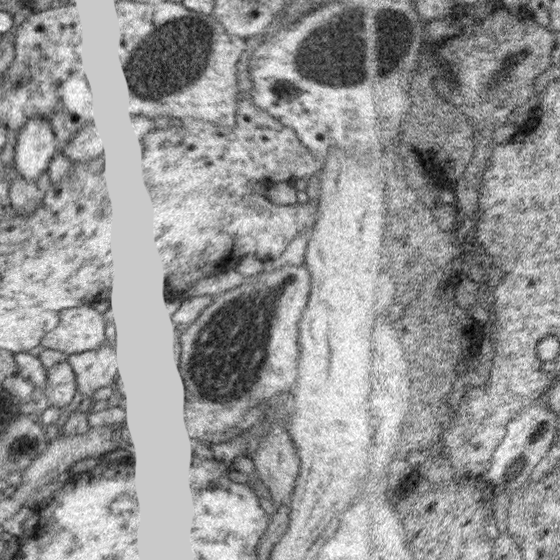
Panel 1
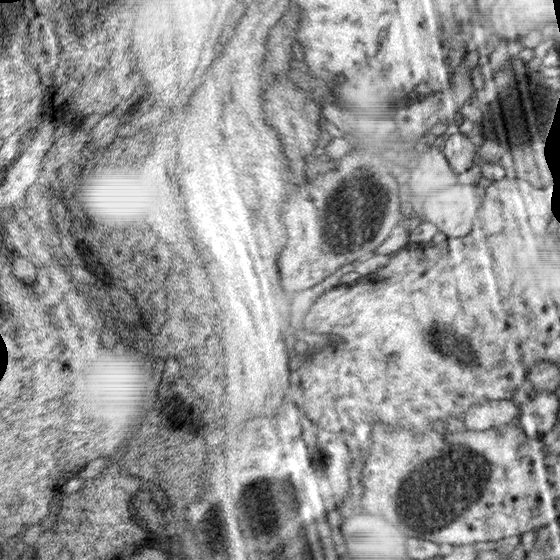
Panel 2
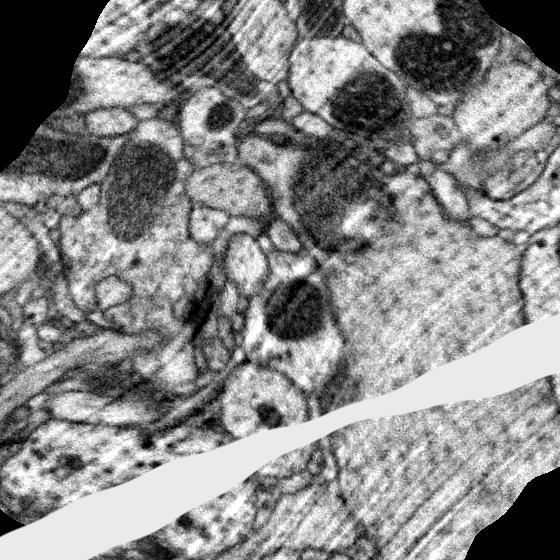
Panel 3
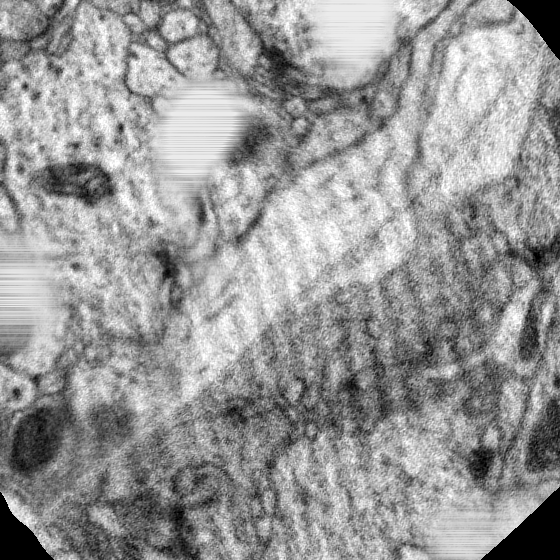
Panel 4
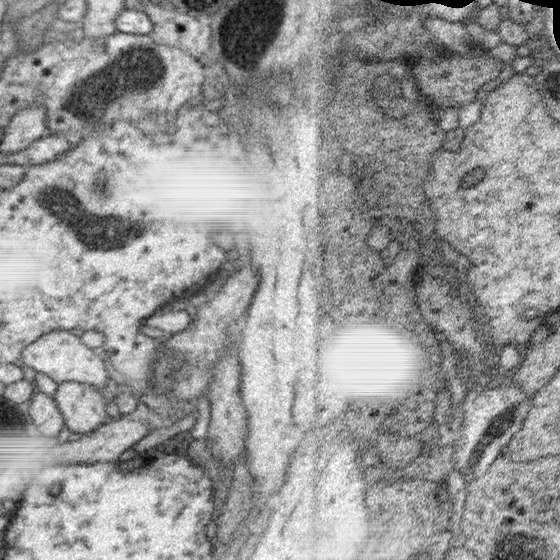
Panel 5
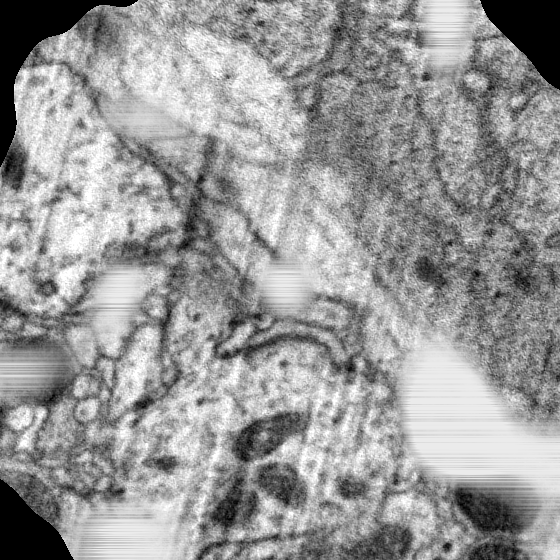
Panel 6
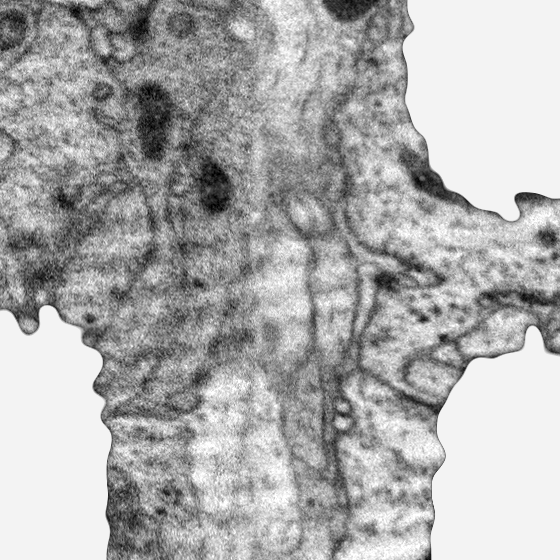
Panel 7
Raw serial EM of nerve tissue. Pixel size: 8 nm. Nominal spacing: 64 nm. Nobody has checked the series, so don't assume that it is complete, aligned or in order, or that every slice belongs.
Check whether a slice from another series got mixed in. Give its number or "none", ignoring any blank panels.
3

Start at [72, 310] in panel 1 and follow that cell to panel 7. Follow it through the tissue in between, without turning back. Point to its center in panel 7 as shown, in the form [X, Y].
[510, 331]

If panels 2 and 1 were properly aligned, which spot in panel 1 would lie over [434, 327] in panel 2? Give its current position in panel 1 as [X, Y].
[165, 210]

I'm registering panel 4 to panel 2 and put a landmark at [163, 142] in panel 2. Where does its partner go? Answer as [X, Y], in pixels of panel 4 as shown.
[418, 213]

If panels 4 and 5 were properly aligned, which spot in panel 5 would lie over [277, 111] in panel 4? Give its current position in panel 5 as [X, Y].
[178, 422]

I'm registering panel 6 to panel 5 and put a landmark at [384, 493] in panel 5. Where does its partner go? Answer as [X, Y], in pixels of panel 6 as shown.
[288, 63]

